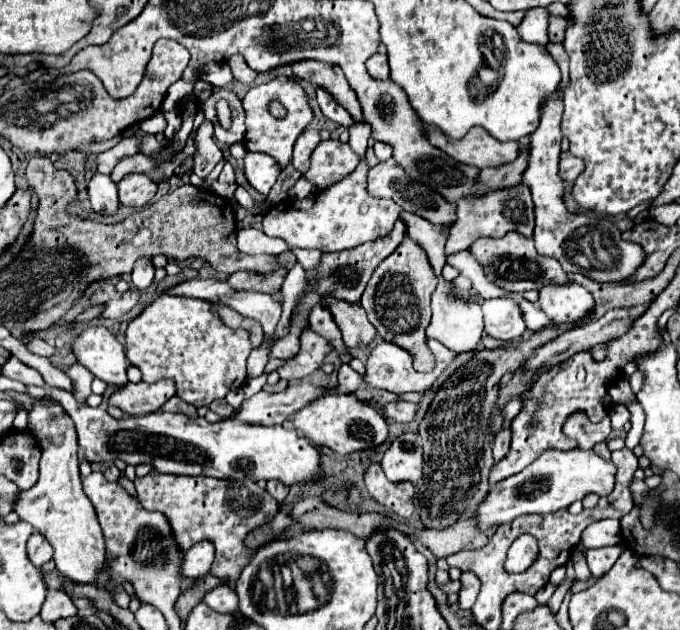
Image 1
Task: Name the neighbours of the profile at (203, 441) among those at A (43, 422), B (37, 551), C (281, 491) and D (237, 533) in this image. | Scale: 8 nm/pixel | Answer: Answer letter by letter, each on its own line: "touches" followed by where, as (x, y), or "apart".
A: touches (70, 418)
B: apart
C: touches (279, 481)
D: touches (204, 475)

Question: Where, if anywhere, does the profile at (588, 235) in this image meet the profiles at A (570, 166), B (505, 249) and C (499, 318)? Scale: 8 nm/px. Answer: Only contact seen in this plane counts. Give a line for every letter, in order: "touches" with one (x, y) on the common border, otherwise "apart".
A: touches (557, 170)
B: touches (548, 256)
C: apart

